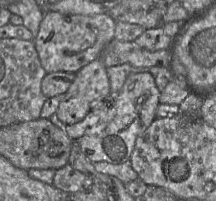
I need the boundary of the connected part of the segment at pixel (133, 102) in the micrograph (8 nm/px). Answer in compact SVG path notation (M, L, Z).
M130 73L116 98L116 115L107 128L97 135L84 135L77 142L92 162L111 164L130 161L136 140L155 120L156 110L160 104L160 91L153 76L148 73Z

